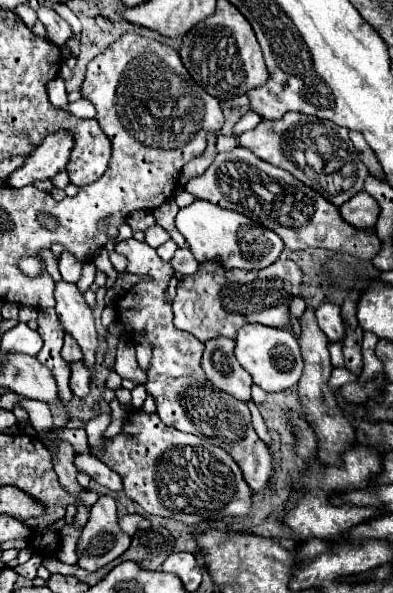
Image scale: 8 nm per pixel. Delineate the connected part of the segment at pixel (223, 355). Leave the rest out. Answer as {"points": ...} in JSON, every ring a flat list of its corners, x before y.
{"points":[[215,337,207,341,203,353,203,371,215,387,227,391,229,395,245,403,251,399,253,379,239,365,233,349,235,349,235,341,227,337]]}

